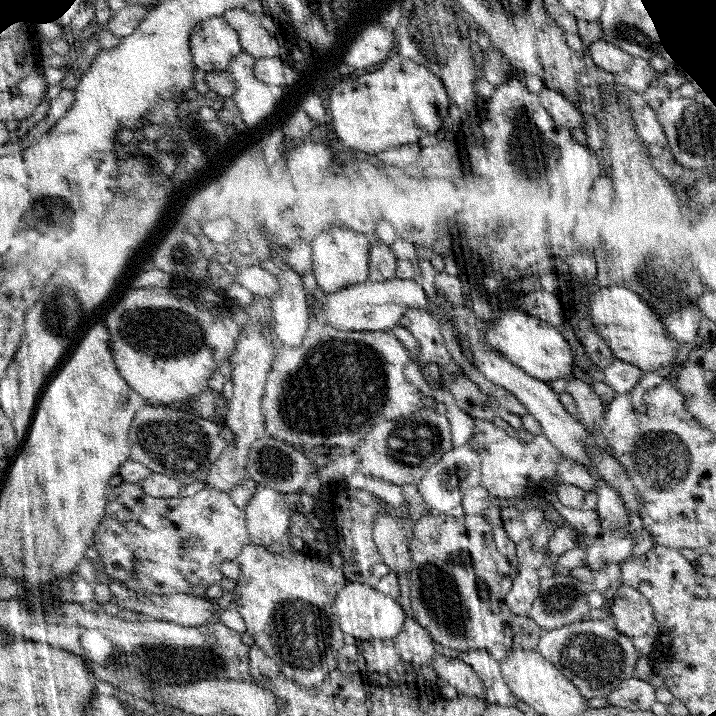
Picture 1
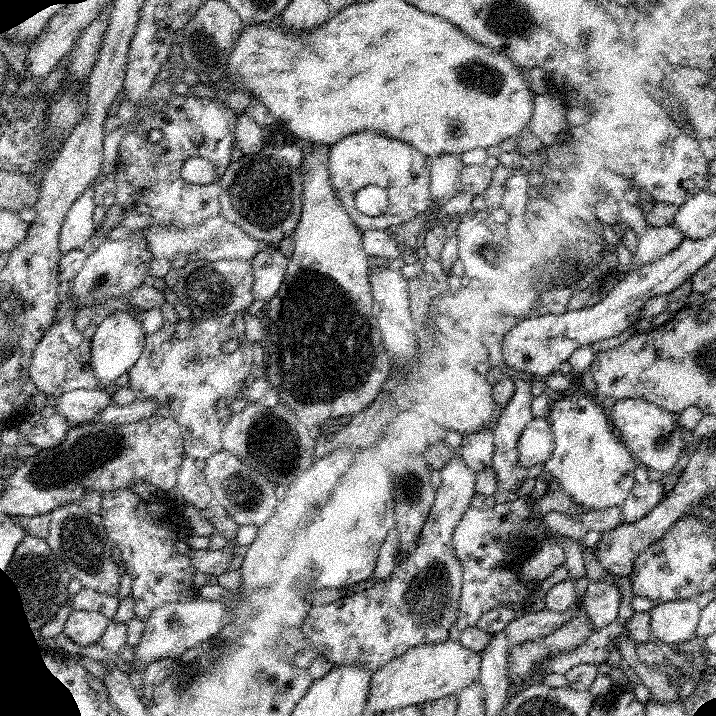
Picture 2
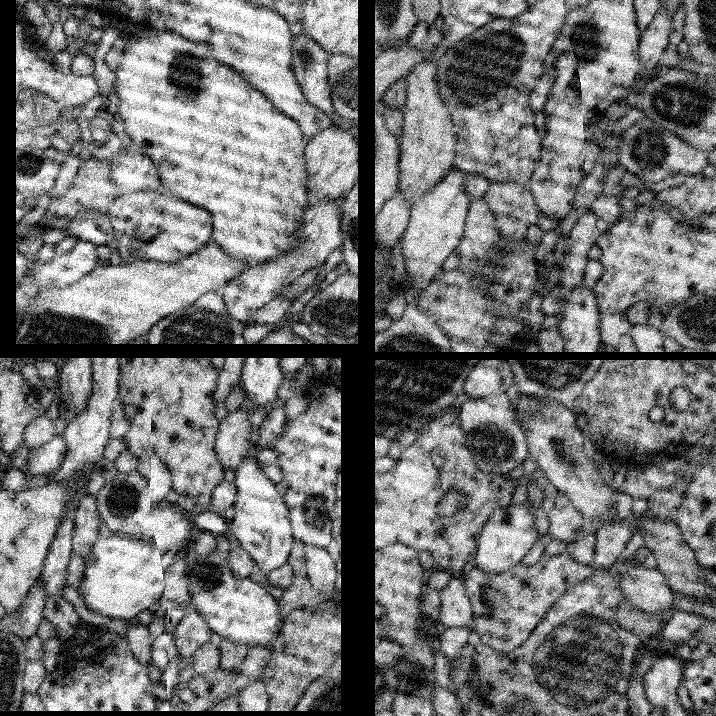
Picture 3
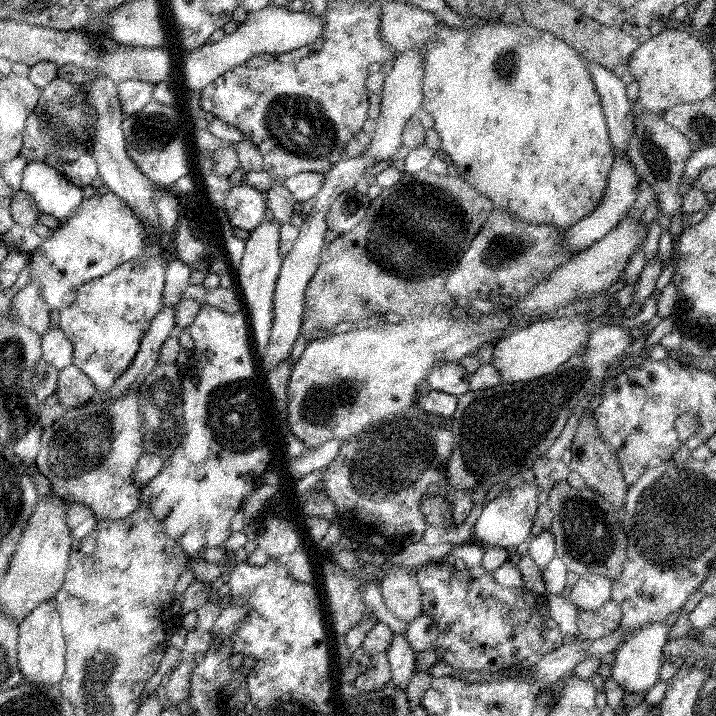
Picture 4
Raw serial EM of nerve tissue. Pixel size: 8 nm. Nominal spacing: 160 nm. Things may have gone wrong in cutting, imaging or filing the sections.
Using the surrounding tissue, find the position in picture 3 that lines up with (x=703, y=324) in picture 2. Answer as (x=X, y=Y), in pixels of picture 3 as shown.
(x=200, y=369)

